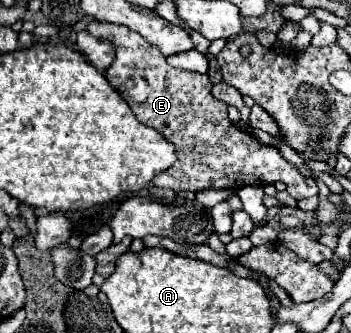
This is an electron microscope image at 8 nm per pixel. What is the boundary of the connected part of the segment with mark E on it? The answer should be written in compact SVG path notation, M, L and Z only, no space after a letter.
M92 20L88 32L96 38L110 40L116 48L116 58L106 70L106 80L112 88L128 100L136 118L142 124L158 130L176 146L178 160L152 184L158 188L170 188L174 192L188 190L240 190L240 186L264 186L284 182L288 194L296 200L318 194L314 178L304 176L294 164L290 164L276 146L266 146L250 132L240 130L228 120L226 104L212 96L212 82L206 74L174 68L166 62L166 56L140 34L124 26Z

